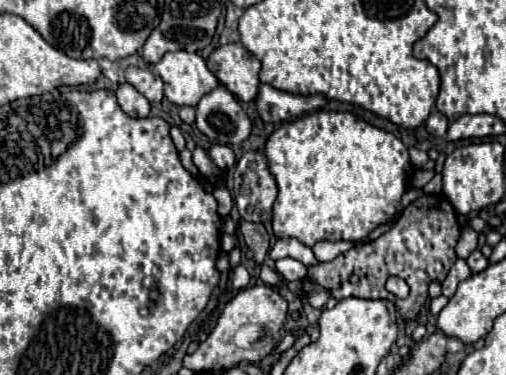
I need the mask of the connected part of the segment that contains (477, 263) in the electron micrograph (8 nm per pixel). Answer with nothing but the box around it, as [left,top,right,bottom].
[466,250,488,274]

